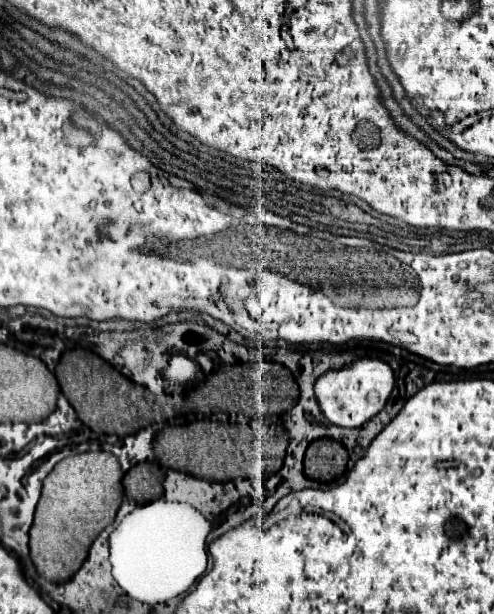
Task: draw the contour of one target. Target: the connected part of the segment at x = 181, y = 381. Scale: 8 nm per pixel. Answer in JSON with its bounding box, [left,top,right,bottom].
[164,355,198,385]

